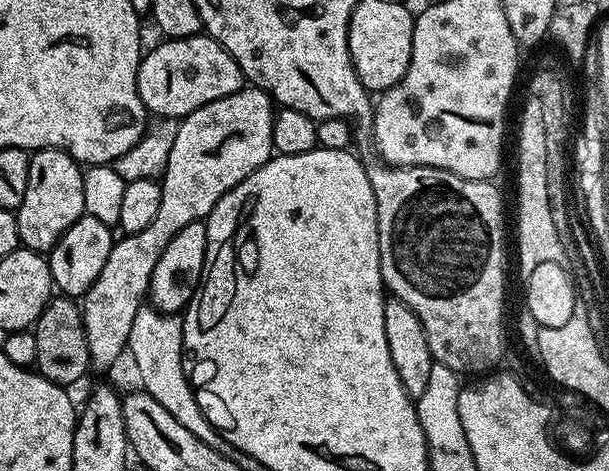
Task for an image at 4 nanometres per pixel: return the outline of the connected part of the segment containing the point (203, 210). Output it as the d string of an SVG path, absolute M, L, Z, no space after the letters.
M248 85L246 88L233 92L233 96L221 96L221 100L213 100L201 108L197 108L179 122L177 136L173 136L173 148L169 148L169 160L164 168L159 187L161 188L161 204L153 224L148 224L142 232L123 234L112 245L109 260L105 260L105 268L101 268L101 276L93 280L93 284L82 295L81 309L85 340L88 341L90 365L96 370L107 370L119 357L124 357L129 340L129 331L133 329L133 319L145 304L151 289L153 268L157 268L157 260L161 260L165 248L169 248L169 240L194 222L201 222L211 213L211 209L241 180L245 180L257 168L261 168L273 156L273 120L276 107L273 99L260 90L258 86Z

